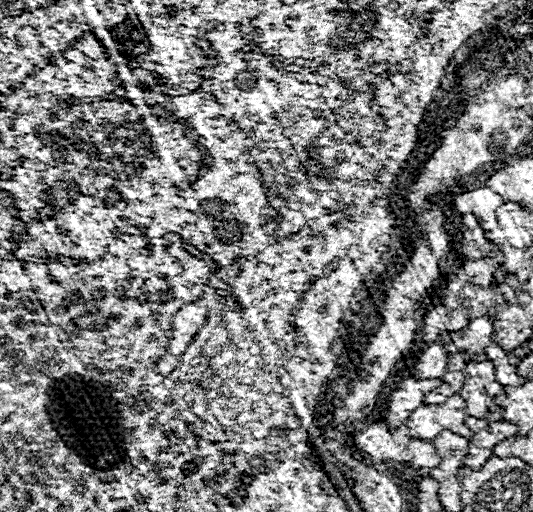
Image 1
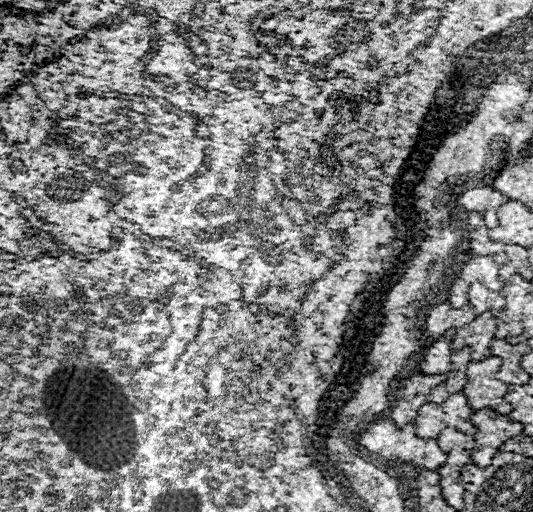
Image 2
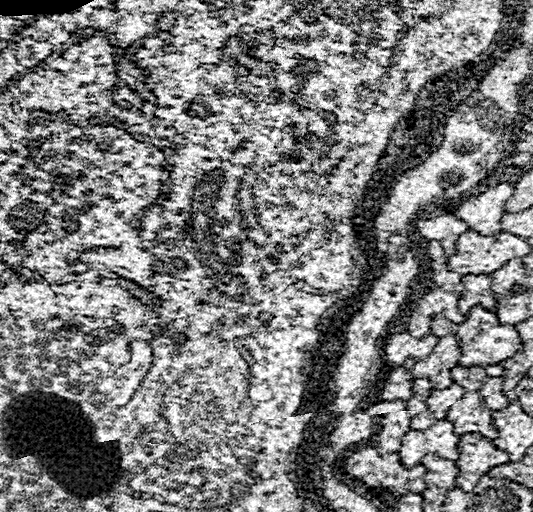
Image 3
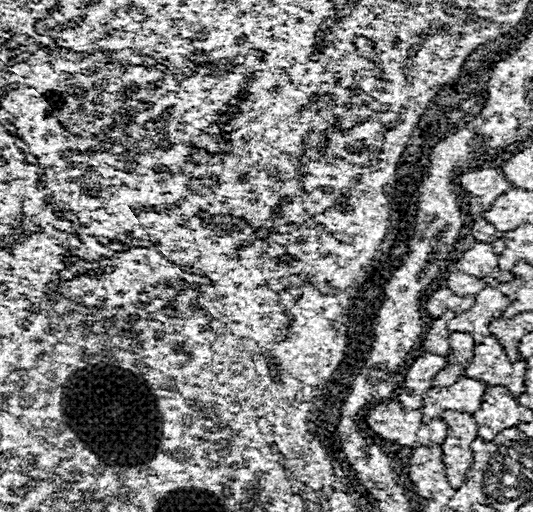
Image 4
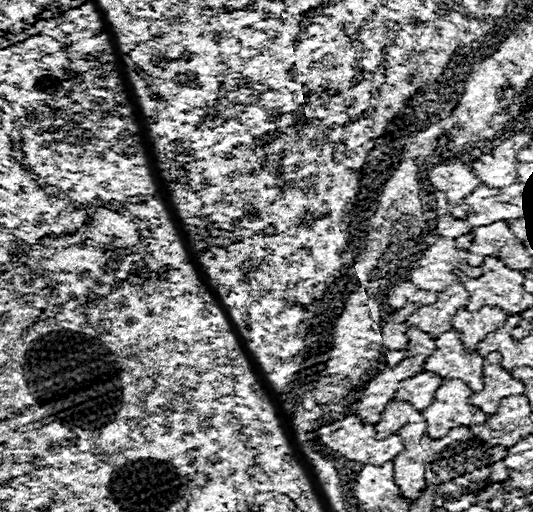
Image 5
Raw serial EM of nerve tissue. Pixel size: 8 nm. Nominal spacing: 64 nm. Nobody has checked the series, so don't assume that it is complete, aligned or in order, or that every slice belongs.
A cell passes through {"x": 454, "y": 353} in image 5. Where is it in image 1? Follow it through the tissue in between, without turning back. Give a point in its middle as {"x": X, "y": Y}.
{"x": 480, "y": 390}

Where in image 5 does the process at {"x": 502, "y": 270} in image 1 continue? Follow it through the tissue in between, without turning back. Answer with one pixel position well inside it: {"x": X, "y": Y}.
{"x": 497, "y": 240}

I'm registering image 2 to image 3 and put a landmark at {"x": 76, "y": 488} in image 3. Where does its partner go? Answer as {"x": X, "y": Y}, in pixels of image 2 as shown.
{"x": 98, "y": 458}

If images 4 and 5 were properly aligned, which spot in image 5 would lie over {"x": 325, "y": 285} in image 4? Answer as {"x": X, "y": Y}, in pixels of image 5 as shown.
{"x": 283, "y": 298}

